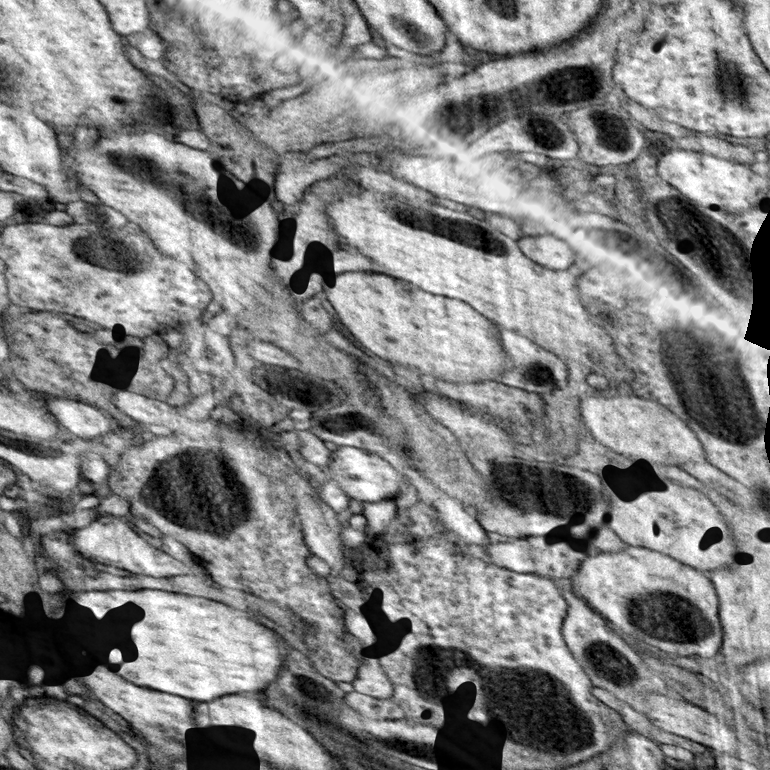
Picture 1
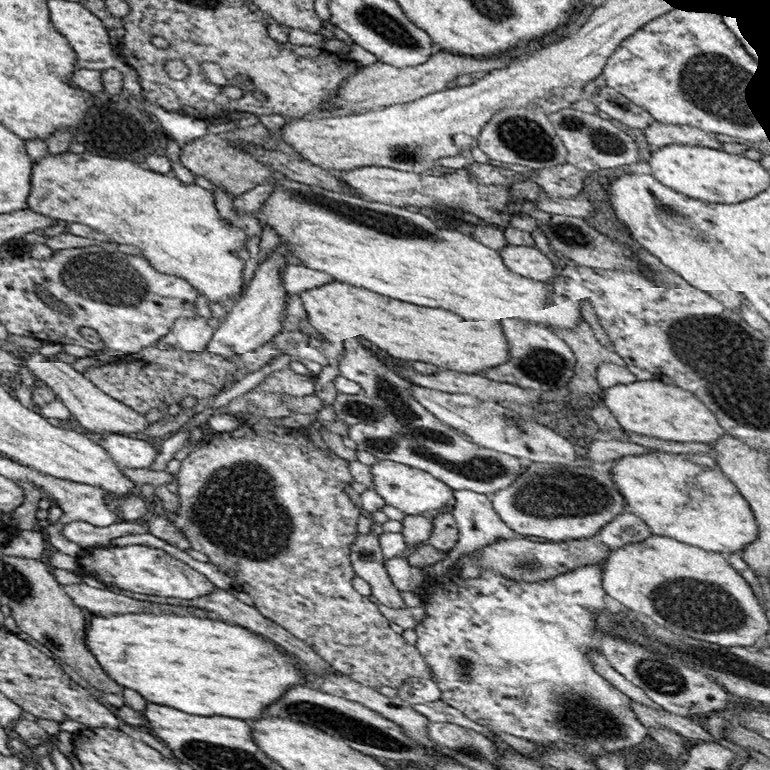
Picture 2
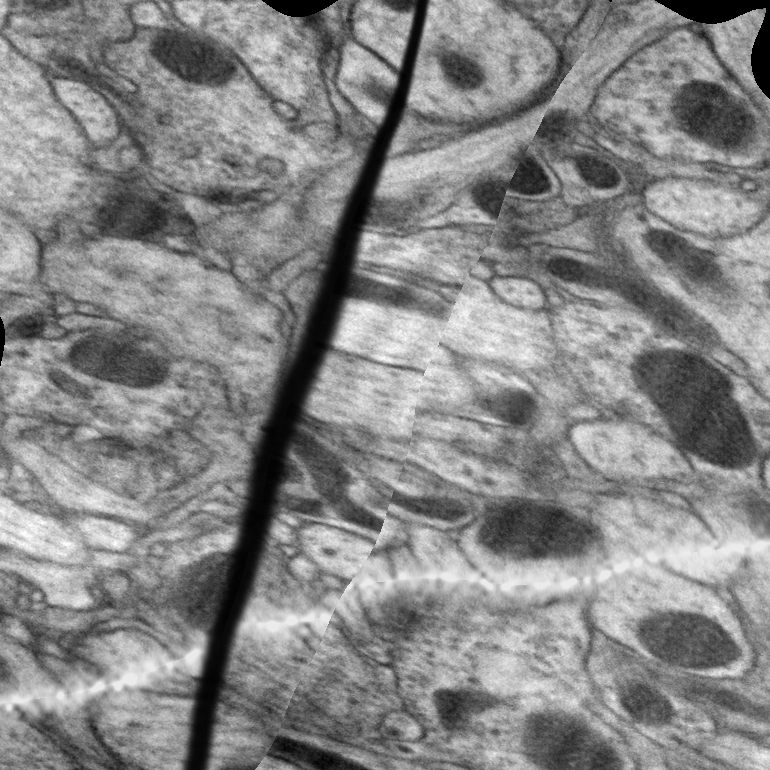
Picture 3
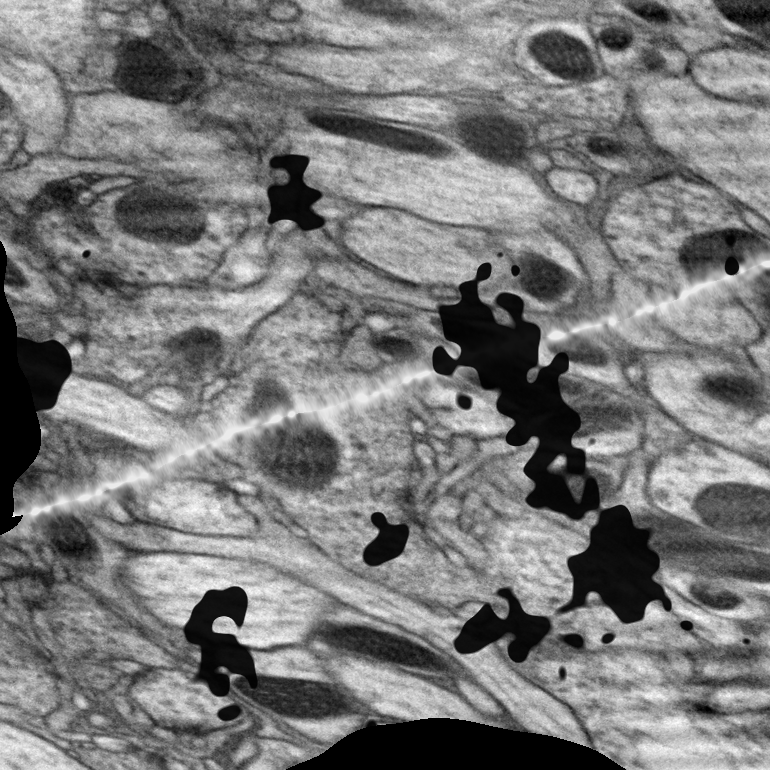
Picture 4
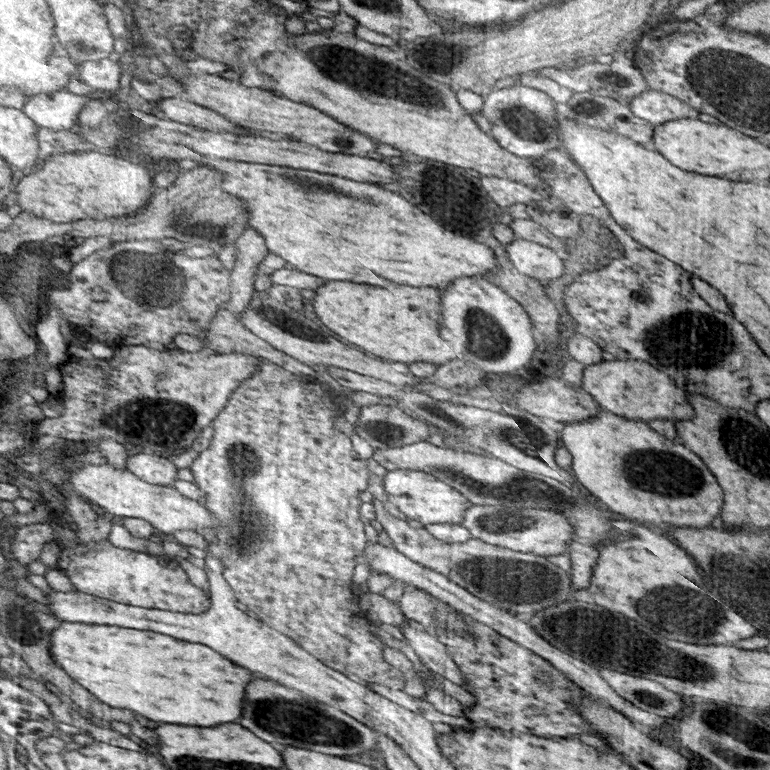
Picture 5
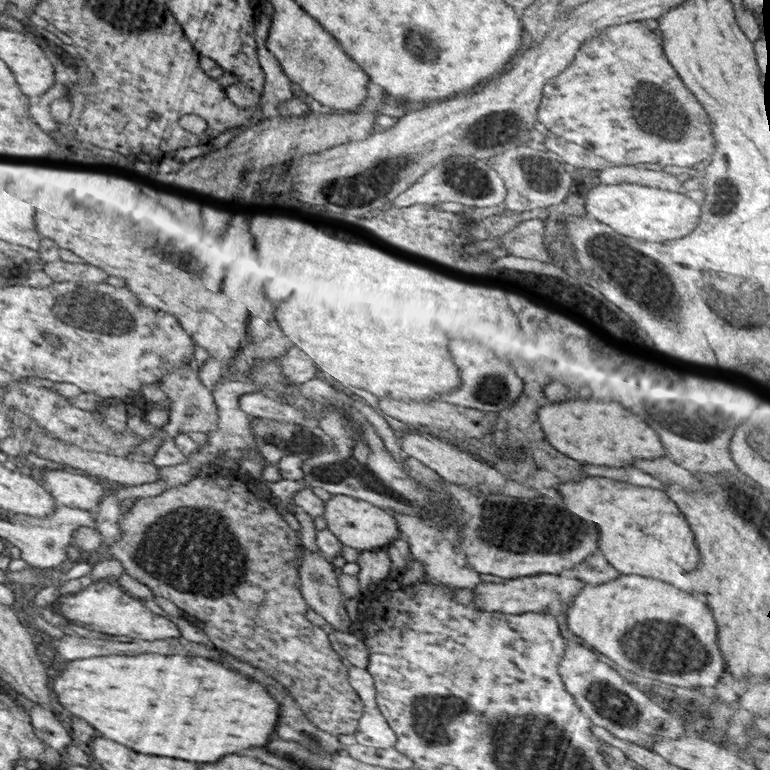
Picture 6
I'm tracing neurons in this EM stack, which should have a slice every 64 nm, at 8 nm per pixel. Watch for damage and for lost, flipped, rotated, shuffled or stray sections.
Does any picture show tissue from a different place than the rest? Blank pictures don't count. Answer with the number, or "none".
none

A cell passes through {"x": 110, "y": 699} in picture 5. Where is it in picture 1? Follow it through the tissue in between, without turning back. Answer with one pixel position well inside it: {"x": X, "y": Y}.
{"x": 198, "y": 649}

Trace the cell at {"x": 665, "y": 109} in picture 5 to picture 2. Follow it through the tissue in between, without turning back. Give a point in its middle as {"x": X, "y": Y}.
{"x": 656, "y": 135}

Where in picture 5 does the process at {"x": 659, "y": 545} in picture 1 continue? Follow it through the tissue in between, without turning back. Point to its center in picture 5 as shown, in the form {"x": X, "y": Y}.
{"x": 622, "y": 464}

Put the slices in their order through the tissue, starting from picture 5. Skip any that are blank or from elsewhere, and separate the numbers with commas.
5, 4, 2, 3, 6, 1

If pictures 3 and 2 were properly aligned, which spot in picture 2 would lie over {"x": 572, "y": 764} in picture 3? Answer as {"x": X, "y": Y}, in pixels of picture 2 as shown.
{"x": 583, "y": 729}

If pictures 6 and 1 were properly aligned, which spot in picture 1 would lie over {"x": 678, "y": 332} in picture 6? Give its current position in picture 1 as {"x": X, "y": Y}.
{"x": 743, "y": 293}

